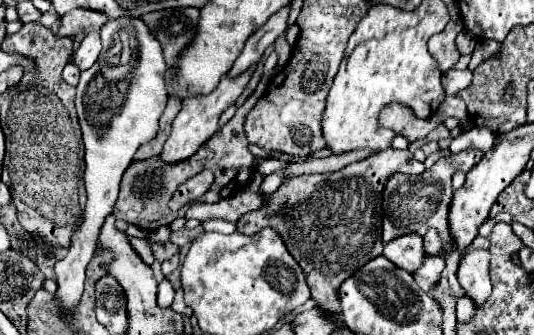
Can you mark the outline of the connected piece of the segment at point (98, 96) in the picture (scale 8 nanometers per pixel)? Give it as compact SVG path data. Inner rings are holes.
M123 17L117 21L107 21L101 27L101 43L103 53L91 69L81 73L75 99L85 143L83 177L87 189L87 203L83 211L83 221L71 235L71 247L67 257L55 263L59 285L55 295L65 309L73 307L81 299L85 267L95 253L99 231L117 201L121 175L131 165L135 151L157 135L157 121L161 115L157 89L163 89L163 109L167 105L167 91L163 81L167 63L163 59L159 41L153 37L153 33L149 33L149 29L145 29L145 23L141 19ZM107 59L129 59L129 63L111 65L107 63Z

